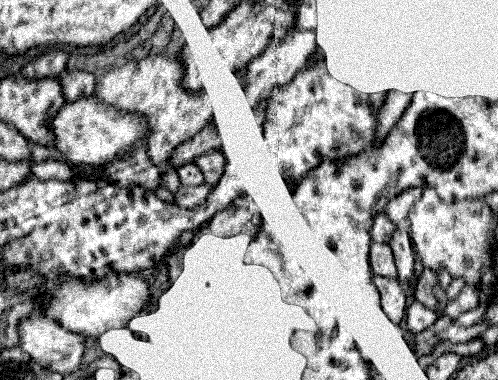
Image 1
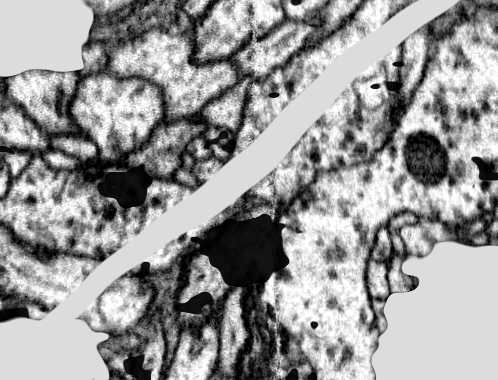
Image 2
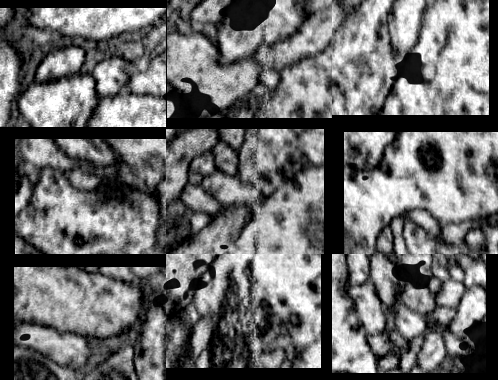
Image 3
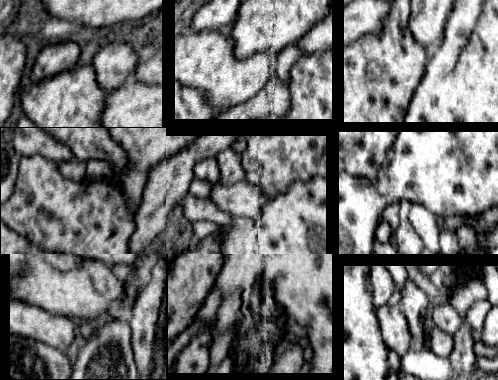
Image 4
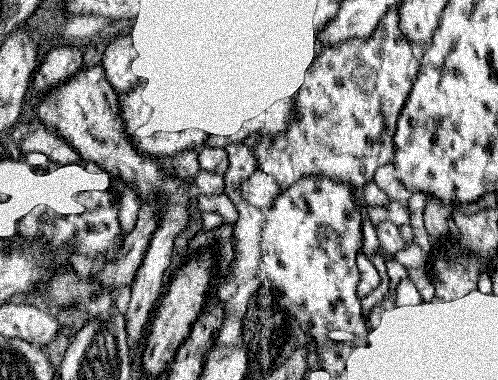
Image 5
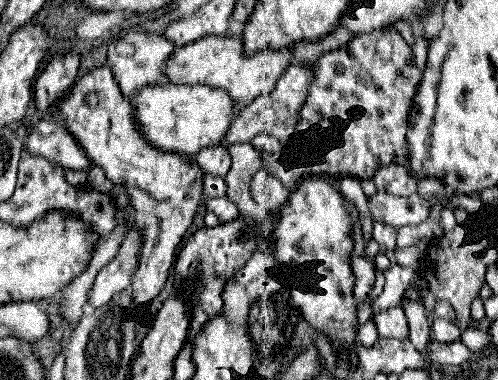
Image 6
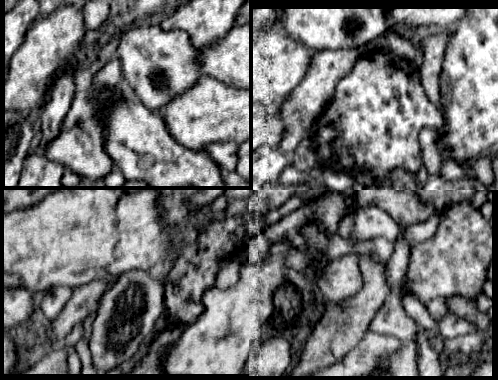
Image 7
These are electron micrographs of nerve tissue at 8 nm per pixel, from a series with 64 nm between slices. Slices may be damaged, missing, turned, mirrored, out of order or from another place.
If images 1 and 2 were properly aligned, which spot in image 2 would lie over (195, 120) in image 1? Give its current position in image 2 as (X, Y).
(199, 94)

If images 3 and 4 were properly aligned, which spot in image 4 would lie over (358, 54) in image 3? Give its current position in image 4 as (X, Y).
(379, 61)

